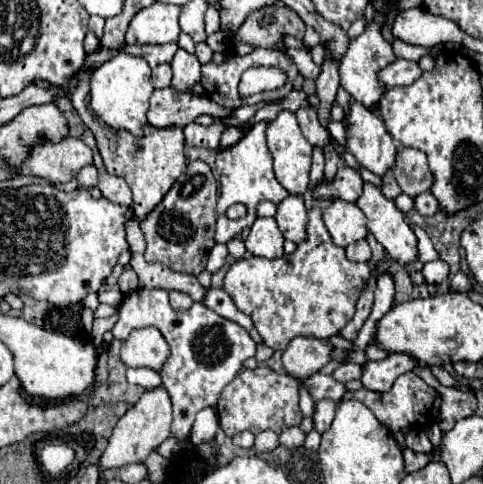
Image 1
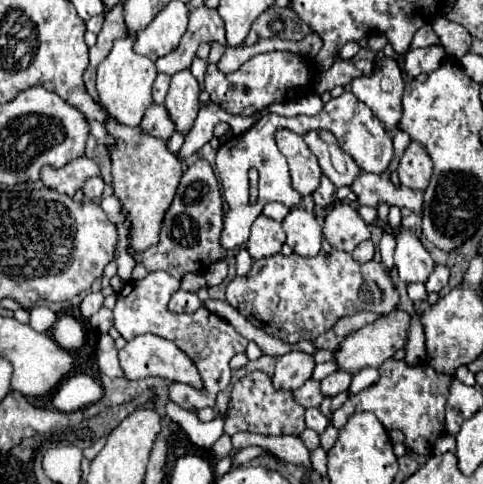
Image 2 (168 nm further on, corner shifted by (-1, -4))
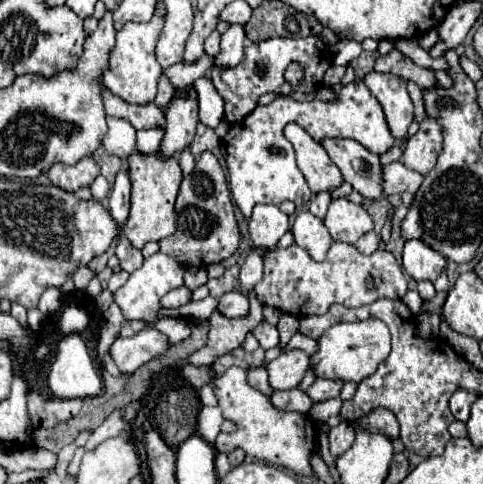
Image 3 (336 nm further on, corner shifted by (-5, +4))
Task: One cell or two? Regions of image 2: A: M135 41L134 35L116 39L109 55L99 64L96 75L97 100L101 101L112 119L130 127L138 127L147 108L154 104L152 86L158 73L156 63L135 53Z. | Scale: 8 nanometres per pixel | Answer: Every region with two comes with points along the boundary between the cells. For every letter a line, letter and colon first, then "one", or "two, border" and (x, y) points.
A: one

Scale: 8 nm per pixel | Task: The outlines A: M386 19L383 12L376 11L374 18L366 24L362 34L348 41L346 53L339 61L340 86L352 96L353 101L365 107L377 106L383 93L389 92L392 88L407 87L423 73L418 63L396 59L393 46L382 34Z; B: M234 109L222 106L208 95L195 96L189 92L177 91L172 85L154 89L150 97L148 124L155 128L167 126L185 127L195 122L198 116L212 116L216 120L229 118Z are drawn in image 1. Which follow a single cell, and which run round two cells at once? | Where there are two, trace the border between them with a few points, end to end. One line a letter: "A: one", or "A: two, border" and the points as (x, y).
A: two, border (397, 59), (388, 63), (376, 73), (376, 78), (383, 92)
B: one

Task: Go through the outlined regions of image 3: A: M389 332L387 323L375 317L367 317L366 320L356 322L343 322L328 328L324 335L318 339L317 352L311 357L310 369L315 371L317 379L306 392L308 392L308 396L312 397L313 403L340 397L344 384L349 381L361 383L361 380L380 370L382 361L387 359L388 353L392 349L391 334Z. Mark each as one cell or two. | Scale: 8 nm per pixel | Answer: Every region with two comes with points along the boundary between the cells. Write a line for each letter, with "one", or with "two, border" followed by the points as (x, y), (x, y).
A: two, border (317, 377), (334, 377), (343, 379), (346, 382)

